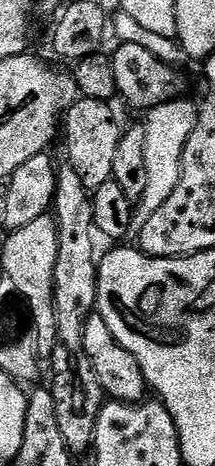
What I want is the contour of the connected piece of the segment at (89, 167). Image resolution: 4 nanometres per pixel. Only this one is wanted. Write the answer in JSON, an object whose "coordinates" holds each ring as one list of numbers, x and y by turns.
{"coordinates":[[79,98,66,111,64,136,66,132,66,156,68,166,84,182,87,190,95,190,102,183,114,179,116,150,120,144,124,128,118,125,111,105,104,100]]}

